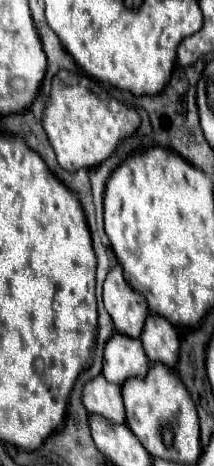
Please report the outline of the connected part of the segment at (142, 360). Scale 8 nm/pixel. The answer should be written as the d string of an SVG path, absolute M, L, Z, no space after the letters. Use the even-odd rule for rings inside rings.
M115 332L105 344L103 352L103 376L113 384L123 384L131 376L143 376L147 372L149 360L143 352L139 340L121 336Z

